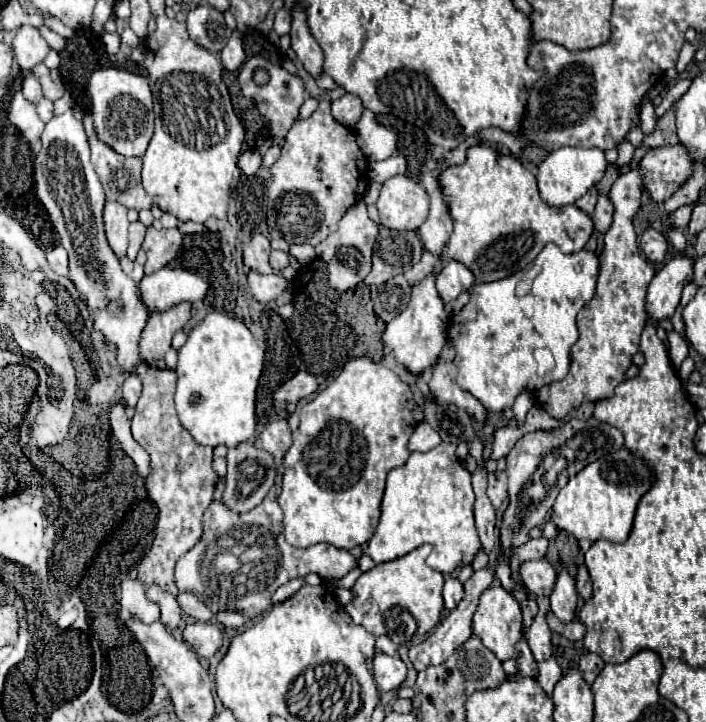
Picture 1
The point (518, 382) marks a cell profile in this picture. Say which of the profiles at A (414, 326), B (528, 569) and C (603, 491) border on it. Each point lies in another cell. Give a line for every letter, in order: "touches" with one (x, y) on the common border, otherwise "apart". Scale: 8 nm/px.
A: touches (447, 327)
B: apart
C: apart

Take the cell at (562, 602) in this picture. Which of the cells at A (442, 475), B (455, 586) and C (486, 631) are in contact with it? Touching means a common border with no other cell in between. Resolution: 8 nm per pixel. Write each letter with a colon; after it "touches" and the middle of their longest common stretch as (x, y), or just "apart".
A: apart
B: apart
C: apart

